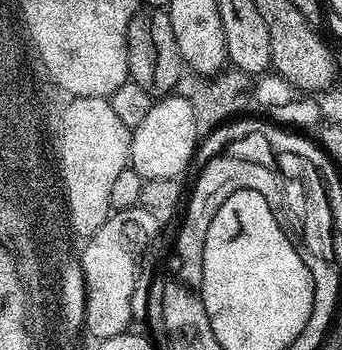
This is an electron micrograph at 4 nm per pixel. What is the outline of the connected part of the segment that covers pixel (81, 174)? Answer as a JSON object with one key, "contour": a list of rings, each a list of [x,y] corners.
{"contour":[[[81,95],[72,98],[70,102],[61,111],[66,120],[67,183],[70,184],[75,226],[90,237],[113,214],[109,192],[117,176],[131,162],[132,128],[126,127],[117,118],[117,113],[113,113],[110,98]]]}

